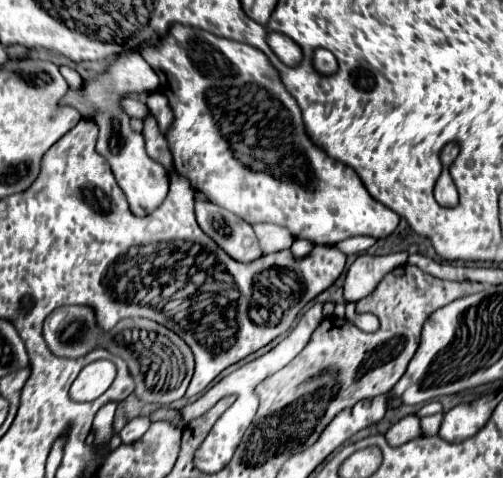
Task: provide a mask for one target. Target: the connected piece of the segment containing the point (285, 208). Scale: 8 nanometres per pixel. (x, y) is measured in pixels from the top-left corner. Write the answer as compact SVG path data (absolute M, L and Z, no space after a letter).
M174 23L168 29L166 37L160 37L158 43L154 43L154 45L146 45L144 43L142 47L138 47L138 53L158 73L158 77L160 77L160 93L168 97L170 107L174 109L176 119L174 119L174 127L168 133L168 139L170 139L168 143L170 143L170 151L172 151L174 165L176 165L178 173L182 173L184 177L188 175L188 179L192 181L192 187L196 187L198 191L204 191L216 205L220 205L220 207L236 213L238 217L242 217L250 225L260 223L260 221L282 225L282 227L290 229L290 233L296 239L308 239L314 245L336 245L338 241L344 241L344 239L356 237L356 235L370 235L370 237L380 239L380 237L388 237L388 235L394 233L394 229L400 223L400 215L396 211L390 211L386 205L378 203L376 199L372 199L370 193L366 191L366 187L362 185L360 177L354 173L352 167L348 167L348 165L344 165L340 161L330 159L320 147L316 147L308 139L308 135L304 131L304 125L302 125L298 103L286 91L286 87L284 87L282 79L280 79L278 69L270 63L270 59L262 51L258 51L256 47L246 45L246 43L238 43L238 41L228 41L224 37L216 37L216 35L212 35L208 31L198 29L198 27L188 27L188 25Z

